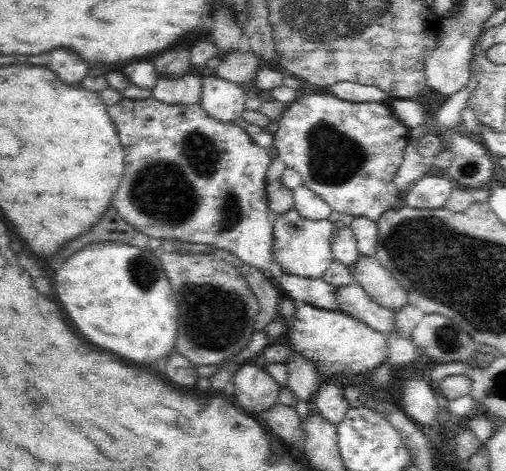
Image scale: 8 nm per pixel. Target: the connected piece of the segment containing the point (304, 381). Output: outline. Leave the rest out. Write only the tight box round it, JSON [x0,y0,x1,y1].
[286,354,323,401]

